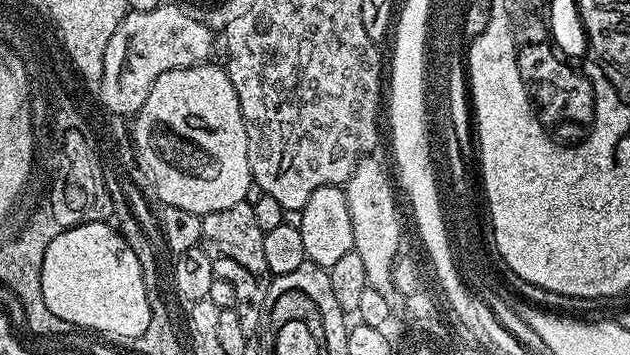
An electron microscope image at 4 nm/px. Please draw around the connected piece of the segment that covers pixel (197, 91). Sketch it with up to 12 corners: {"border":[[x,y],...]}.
{"border":[[225,66],[160,73],[134,130],[159,202],[245,203],[248,133]]}

